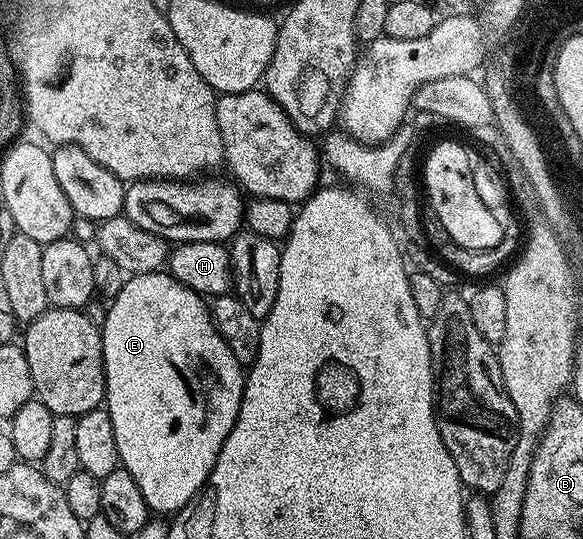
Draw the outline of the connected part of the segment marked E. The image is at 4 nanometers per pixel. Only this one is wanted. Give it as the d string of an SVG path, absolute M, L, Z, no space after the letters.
M168 271L132 274L126 280L123 291L119 291L119 295L115 295L108 302L105 323L100 326L100 331L103 359L105 360L105 400L103 405L111 415L111 427L115 427L115 445L121 460L120 468L127 470L135 479L135 483L139 483L139 491L143 491L143 499L154 514L176 514L178 509L182 509L183 506L194 500L202 487L205 486L205 480L209 478L209 473L219 459L219 451L223 447L227 435L231 435L231 427L235 427L245 390L246 370L235 359L235 355L231 355L231 347L227 347L227 343L219 335L217 324L213 321L213 315L206 298L175 280L173 274Z

